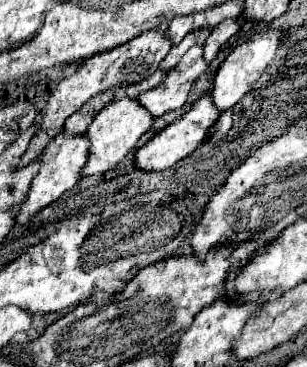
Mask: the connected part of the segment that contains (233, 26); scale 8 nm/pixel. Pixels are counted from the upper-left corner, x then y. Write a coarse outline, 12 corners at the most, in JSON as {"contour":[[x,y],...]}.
{"contour":[[225,18],[215,26],[205,42],[205,60],[217,52],[243,24],[245,20]]}

